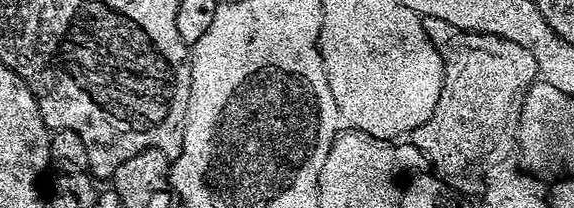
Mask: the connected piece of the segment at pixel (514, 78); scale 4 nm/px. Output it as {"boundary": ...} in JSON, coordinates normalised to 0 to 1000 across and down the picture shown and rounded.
{"boundary":[[[761,82],[739,87],[737,135],[772,313],[772,404],[761,505],[754,505],[754,543],[747,543],[747,572],[728,620],[714,635],[713,683],[740,745],[753,827],[758,817],[768,856],[779,861],[782,904],[798,918],[807,880],[821,880],[821,861],[807,861],[807,841],[828,841],[834,803],[862,784],[876,726],[892,740],[908,486],[939,361],[939,317],[932,260],[915,236],[915,216],[901,216],[901,197],[880,197],[838,149],[807,149]]]}

